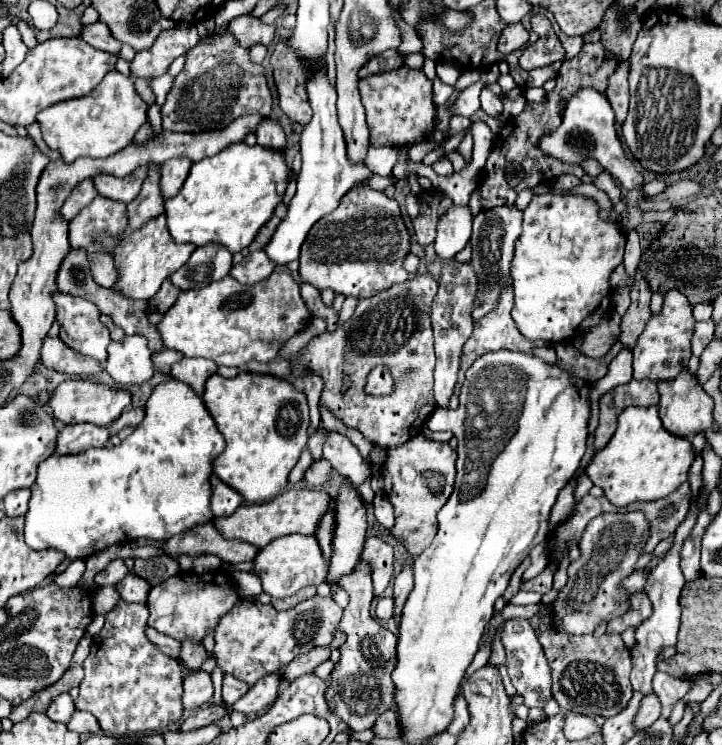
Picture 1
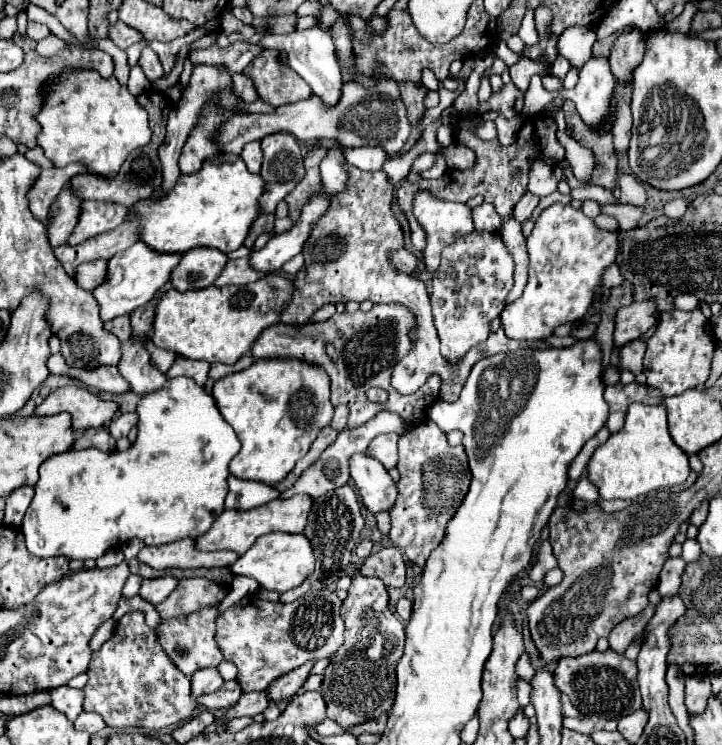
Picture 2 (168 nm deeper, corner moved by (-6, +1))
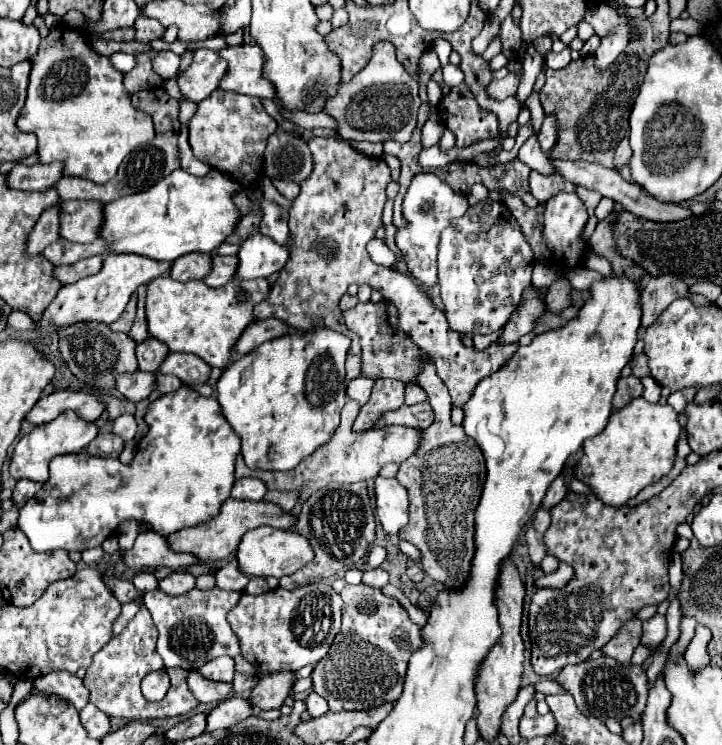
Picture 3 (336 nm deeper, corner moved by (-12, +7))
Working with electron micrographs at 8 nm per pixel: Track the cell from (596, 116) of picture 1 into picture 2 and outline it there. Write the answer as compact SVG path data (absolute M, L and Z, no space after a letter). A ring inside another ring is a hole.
M592 57L580 71L576 89L562 91L560 95L576 103L576 109L584 123L590 127L606 127L610 121L610 99L614 93L614 75L610 71L608 57Z

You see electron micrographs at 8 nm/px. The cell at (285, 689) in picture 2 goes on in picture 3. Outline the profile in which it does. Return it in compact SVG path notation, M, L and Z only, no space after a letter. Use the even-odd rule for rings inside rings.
M282 671L280 675L264 675L250 693L250 701L258 709L280 709L292 695L296 673Z

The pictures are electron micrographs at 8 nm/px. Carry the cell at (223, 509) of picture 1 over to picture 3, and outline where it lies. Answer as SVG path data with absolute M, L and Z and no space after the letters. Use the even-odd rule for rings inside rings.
M244 477L238 479L234 483L232 489L232 497L234 499L250 499L250 501L260 501L266 495L266 483L262 479L254 479L254 477Z

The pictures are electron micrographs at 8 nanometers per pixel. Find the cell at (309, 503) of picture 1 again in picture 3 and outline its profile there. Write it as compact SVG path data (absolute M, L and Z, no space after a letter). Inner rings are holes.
M226 499L224 507L220 509L218 519L210 519L208 523L188 527L184 531L176 531L176 535L168 537L168 543L174 551L184 551L184 553L194 553L200 561L222 561L230 555L236 553L242 537L246 531L270 525L274 529L292 529L296 525L296 515L282 511L276 503L268 501L240 501L240 499Z

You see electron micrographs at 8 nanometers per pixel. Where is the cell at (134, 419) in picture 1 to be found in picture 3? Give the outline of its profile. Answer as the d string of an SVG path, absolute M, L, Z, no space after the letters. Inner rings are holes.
M124 413L124 415L116 417L112 431L114 431L114 435L120 435L124 441L134 439L134 435L136 435L136 419L134 419L134 415Z

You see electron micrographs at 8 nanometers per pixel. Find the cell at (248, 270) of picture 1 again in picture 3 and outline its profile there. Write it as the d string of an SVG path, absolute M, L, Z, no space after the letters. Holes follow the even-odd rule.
M212 255L212 273L208 277L204 277L204 283L208 287L222 287L228 281L234 279L236 269L238 269L238 257L230 255L230 257L220 257L220 255Z

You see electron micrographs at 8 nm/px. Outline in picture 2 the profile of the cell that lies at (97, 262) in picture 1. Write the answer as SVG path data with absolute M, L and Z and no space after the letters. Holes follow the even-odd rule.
M96 259L96 261L88 261L88 263L82 263L78 265L76 269L76 283L78 287L86 289L86 291L94 291L106 277L106 269L108 269L108 263L104 259Z

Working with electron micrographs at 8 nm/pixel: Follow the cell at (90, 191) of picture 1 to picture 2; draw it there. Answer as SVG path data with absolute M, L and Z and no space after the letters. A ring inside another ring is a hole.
M66 187L58 193L54 205L50 207L50 225L48 225L48 243L58 247L68 241L76 221L80 217L80 199Z

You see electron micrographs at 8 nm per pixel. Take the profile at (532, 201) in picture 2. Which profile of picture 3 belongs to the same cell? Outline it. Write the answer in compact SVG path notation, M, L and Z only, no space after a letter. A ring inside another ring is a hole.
M536 171L530 173L530 193L536 197L536 201L546 203L552 195L558 193L576 193L576 185L568 183L562 175L540 175Z

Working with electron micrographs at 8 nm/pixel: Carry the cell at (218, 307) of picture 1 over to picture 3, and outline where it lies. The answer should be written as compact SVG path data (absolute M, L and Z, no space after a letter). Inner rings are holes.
M156 277L148 283L146 319L150 337L166 343L170 351L186 351L204 359L212 367L224 369L230 363L234 345L244 329L254 321L254 307L270 293L268 279L234 279L224 287L212 289L204 281L180 283L172 277Z

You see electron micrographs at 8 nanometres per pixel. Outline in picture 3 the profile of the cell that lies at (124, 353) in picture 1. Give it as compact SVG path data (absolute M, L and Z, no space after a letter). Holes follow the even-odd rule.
M156 373L156 391L160 393L172 393L176 389L180 389L180 379L176 379L174 375L164 375L164 373Z

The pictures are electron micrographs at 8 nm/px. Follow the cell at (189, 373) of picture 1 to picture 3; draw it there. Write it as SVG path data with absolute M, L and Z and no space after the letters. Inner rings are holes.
M170 353L160 365L160 373L176 375L182 383L196 387L208 381L210 365L192 353Z

